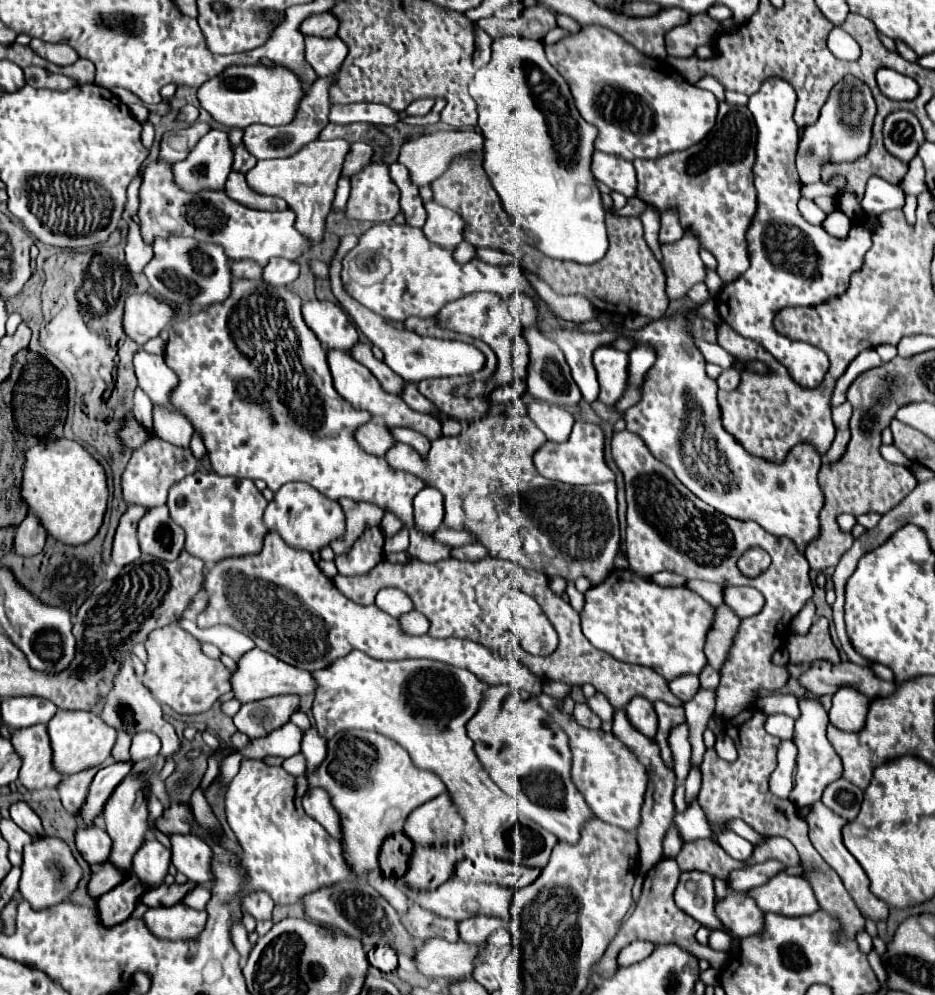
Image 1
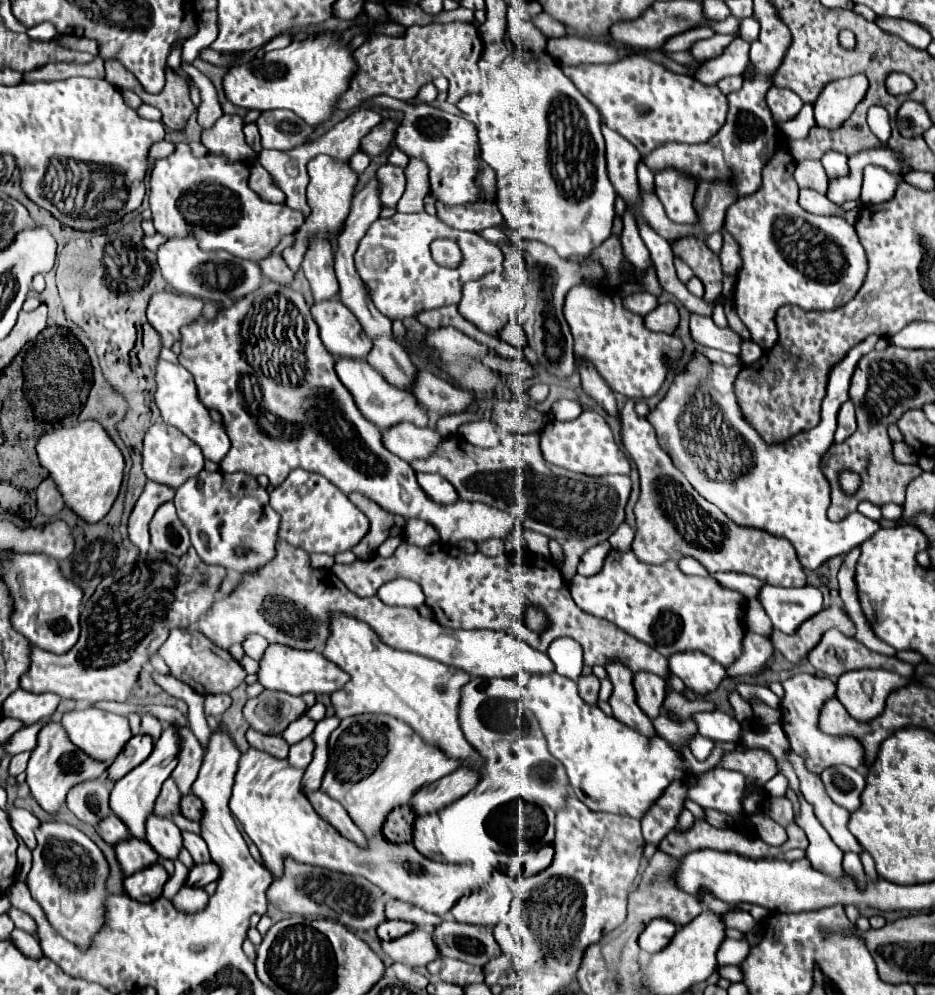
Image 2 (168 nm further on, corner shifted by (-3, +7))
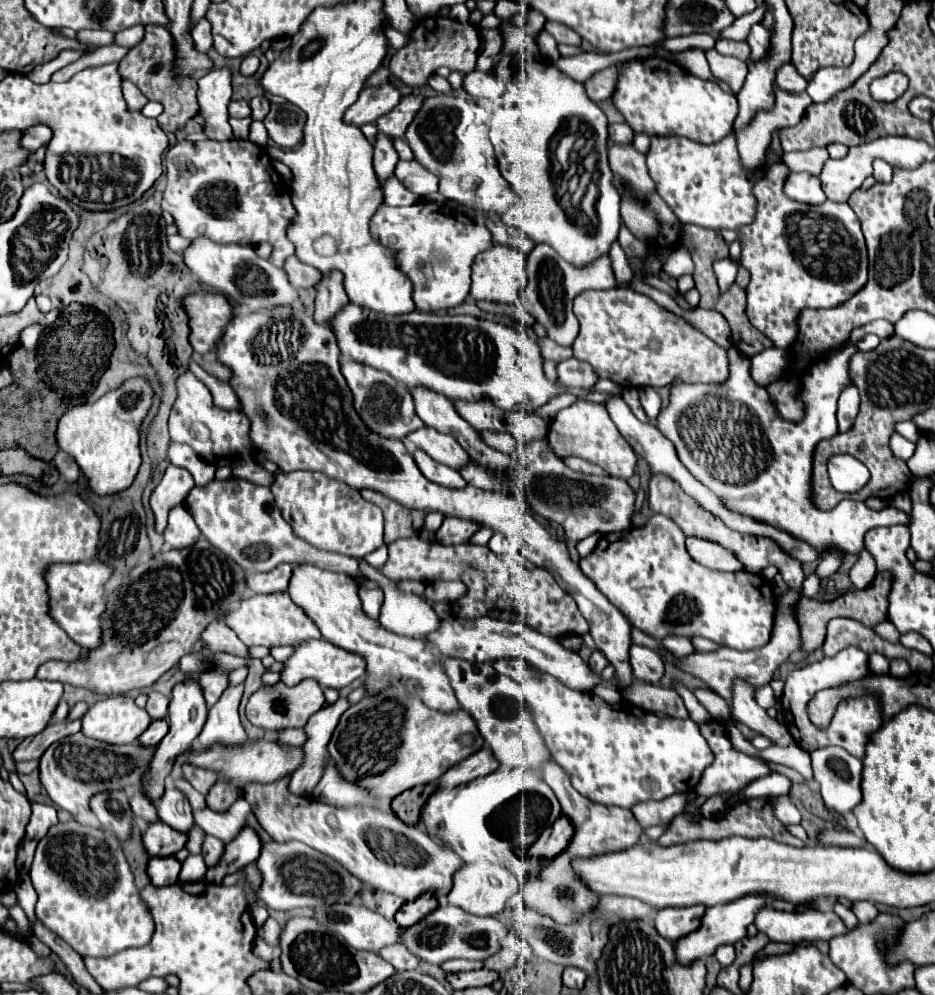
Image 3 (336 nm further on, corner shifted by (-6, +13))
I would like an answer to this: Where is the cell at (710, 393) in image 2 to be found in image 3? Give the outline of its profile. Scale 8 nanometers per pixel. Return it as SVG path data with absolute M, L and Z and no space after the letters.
M873 320L857 330L851 332L851 338L847 344L833 356L823 358L805 374L801 398L805 402L807 414L801 422L785 422L777 416L775 408L769 402L769 396L765 394L765 388L759 386L751 378L751 360L735 350L733 346L727 350L729 358L729 376L723 384L717 386L705 386L705 384L675 384L671 388L669 406L665 406L657 418L657 428L665 438L669 438L677 450L677 456L681 458L681 464L693 474L695 480L699 480L703 486L707 486L725 508L731 512L749 516L757 522L769 524L777 530L783 530L791 534L797 540L807 542L813 546L819 554L827 550L837 550L845 554L859 554L863 550L863 536L867 530L877 526L895 526L895 524L907 524L909 516L897 508L883 508L883 510L871 510L863 502L857 500L843 500L837 504L835 510L821 510L813 502L813 452L815 446L821 440L833 438L837 430L837 400L839 394L845 390L845 386L851 384L849 380L849 360L857 352L857 342L863 340L867 334L875 334L879 338L893 336L893 324L885 320Z

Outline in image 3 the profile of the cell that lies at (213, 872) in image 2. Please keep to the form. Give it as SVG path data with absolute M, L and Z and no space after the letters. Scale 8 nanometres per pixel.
M243 828L237 838L233 838L229 844L225 844L225 852L221 860L211 866L205 874L207 882L221 884L221 880L229 874L239 872L243 866L257 860L257 854L261 850L261 840L251 828Z

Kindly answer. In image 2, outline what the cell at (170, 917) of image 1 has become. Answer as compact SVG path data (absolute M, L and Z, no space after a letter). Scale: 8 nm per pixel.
M182 888L174 898L174 906L184 912L198 912L208 904L208 894L204 888Z

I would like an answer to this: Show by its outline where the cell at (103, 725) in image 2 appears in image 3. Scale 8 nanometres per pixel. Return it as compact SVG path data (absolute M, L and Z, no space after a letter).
M111 696L93 704L81 718L81 732L105 744L131 744L149 726L151 718L129 696Z

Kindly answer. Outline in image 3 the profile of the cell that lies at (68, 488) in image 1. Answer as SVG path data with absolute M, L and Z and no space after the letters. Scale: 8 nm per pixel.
M135 378L107 392L97 402L75 406L61 416L57 424L57 446L77 462L97 496L111 496L131 486L141 464L137 428L149 410L151 396L149 384L143 378Z

